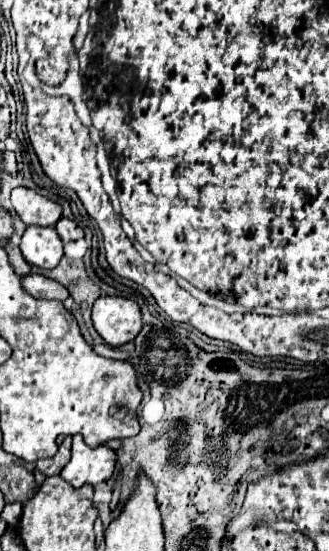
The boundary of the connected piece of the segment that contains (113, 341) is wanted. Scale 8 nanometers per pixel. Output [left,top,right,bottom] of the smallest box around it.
[92,296,142,346]

